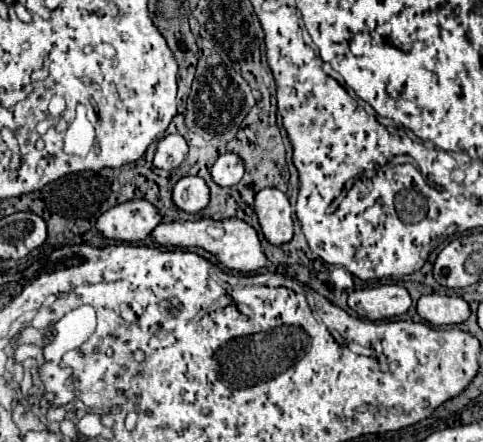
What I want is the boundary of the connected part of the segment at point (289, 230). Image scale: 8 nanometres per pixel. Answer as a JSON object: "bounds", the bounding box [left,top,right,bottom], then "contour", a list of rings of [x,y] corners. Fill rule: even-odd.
{"bounds":[254,187,294,245],"contour":[[[266,187],[256,193],[254,199],[256,215],[264,237],[272,245],[282,245],[294,237],[294,219],[290,199],[274,187]]]}

